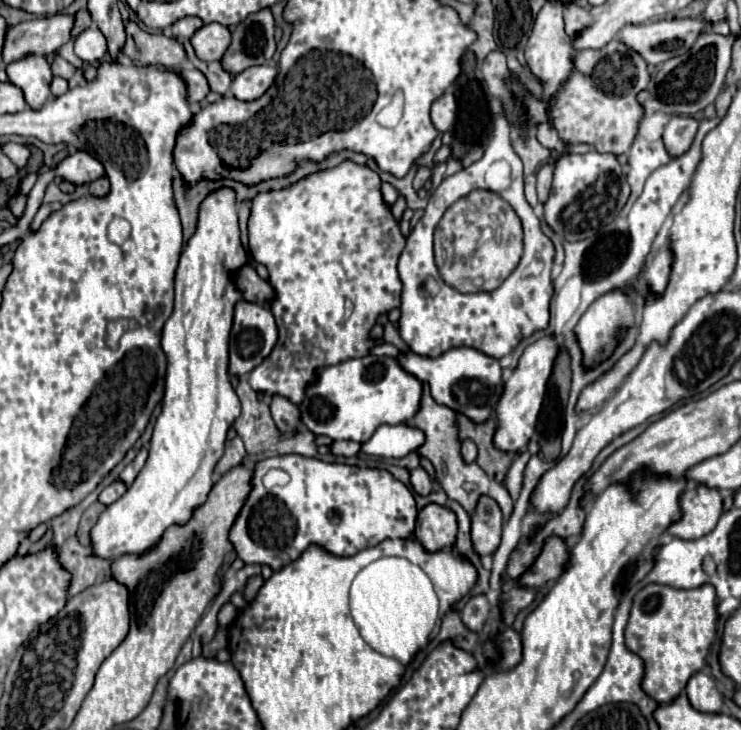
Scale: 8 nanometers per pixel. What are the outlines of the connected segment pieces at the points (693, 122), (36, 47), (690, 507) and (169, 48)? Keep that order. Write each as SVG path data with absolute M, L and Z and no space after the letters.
M687 115L671 117L671 121L667 123L667 127L663 131L663 141L665 141L665 147L671 157L683 155L689 149L689 145L693 143L693 137L697 133L697 127L699 127L699 121L693 117L687 117Z
M61 13L9 27L3 47L3 63L9 65L11 61L17 61L31 53L47 55L51 51L57 51L63 43L69 41L71 27L73 17Z
M697 485L681 493L681 517L667 527L667 533L679 539L701 539L717 525L723 513L723 499L717 489Z
M131 21L125 25L125 31L127 31L127 43L125 43L123 53L133 63L137 63L137 65L163 65L167 69L173 69L185 61L185 49L175 39L167 39L165 35L151 35L151 33L139 29L139 25L131 23Z

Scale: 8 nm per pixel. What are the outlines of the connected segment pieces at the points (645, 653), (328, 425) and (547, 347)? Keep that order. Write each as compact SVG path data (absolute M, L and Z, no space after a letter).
M649 583L635 597L631 615L625 627L625 645L645 663L643 691L657 703L671 703L687 685L687 679L697 673L709 653L715 637L717 599L713 585L695 589L673 589L667 585Z
M367 355L361 359L349 359L337 365L321 367L315 371L315 383L305 387L305 399L299 405L301 423L313 431L315 435L327 435L331 439L349 439L363 443L367 441L377 427L381 425L399 425L407 423L419 409L421 401L421 383L413 375L409 375L397 359L393 357L375 357Z
M543 337L537 343L529 345L521 355L519 365L513 369L511 377L505 381L501 399L497 401L497 407L495 407L497 427L493 433L493 445L499 451L517 453L517 451L527 447L527 441L531 439L531 435L535 431L537 415L541 411L541 401L545 397L545 385L547 385L547 379L551 375L553 361L557 357L559 347L561 345L555 341L555 337Z

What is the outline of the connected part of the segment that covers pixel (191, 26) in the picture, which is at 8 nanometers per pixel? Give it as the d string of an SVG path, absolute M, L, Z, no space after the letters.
M185 17L185 19L181 19L181 21L177 21L173 25L173 33L179 35L179 37L187 37L189 39L201 27L203 27L201 19L197 19L197 17Z

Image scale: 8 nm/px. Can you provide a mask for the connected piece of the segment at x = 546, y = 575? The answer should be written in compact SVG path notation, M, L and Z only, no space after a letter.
M549 537L545 539L541 553L537 555L537 559L533 561L533 565L517 579L517 585L521 587L541 587L547 581L555 581L567 561L567 547L565 541L559 537Z

